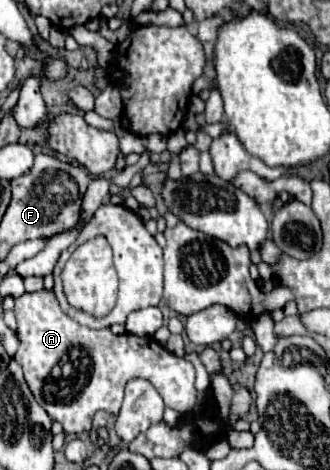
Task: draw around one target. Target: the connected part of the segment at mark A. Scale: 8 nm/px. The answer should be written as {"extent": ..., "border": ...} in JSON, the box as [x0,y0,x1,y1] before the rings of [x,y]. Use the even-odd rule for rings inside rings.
{"extent":[16,290,194,434],"border":[[[38,290],[16,298],[18,318],[18,352],[16,362],[24,370],[38,404],[52,420],[58,420],[68,434],[82,434],[90,430],[90,422],[98,410],[110,414],[120,412],[122,390],[130,378],[146,378],[160,392],[168,408],[178,412],[194,410],[194,366],[186,358],[170,354],[154,338],[140,338],[134,334],[114,336],[108,328],[90,330],[68,318],[54,296],[54,292]]]}

